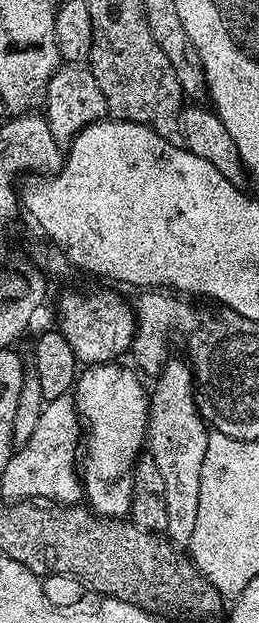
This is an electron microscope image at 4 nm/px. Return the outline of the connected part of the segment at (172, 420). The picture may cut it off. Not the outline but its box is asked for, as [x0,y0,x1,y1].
[147,359,210,546]

